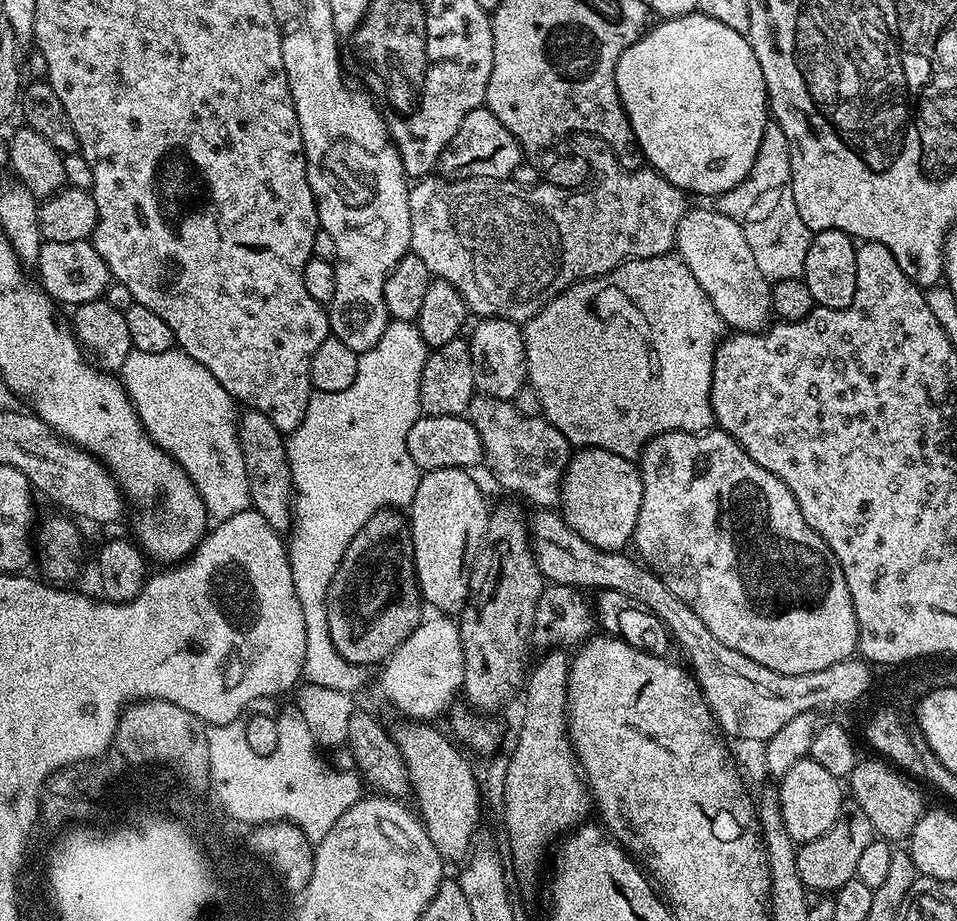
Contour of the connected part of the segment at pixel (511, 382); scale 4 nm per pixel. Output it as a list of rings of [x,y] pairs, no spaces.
[[[497,316],[480,318],[467,337],[472,373],[477,393],[495,400],[515,401],[518,390],[528,378],[528,359],[521,325],[515,320],[503,320]]]

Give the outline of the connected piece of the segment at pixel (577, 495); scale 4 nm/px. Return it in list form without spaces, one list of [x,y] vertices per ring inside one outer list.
[[[581,447],[573,451],[564,470],[564,479],[560,482],[559,515],[590,546],[604,552],[619,552],[629,547],[638,522],[638,510],[642,506],[642,478],[640,469],[629,457],[619,456],[610,450]]]

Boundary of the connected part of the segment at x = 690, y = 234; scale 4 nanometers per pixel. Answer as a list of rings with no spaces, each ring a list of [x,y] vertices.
[[[695,210],[686,212],[676,231],[674,245],[677,255],[690,267],[702,290],[706,291],[714,308],[718,310],[720,319],[733,331],[762,332],[771,325],[772,315],[772,289],[771,283],[758,269],[754,254],[747,245],[746,236],[741,227],[719,210]]]

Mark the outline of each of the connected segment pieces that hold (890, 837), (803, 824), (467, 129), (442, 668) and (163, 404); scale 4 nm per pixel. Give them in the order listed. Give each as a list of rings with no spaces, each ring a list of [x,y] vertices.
[[[861,759],[856,769],[852,771],[850,777],[851,799],[853,796],[856,799],[855,807],[864,812],[866,818],[870,818],[872,831],[879,839],[889,842],[907,841],[912,835],[914,826],[918,826],[921,816],[926,811],[924,796],[915,788],[916,784],[900,768],[883,759],[874,759],[876,760]]]
[[[810,758],[794,762],[794,766],[790,766],[790,770],[786,770],[786,774],[779,777],[781,816],[792,841],[813,840],[834,827],[845,807],[844,796],[846,800],[845,789],[843,792],[840,784],[841,781],[837,776],[830,774],[830,770],[818,766],[818,762]]]
[[[481,106],[462,118],[458,134],[454,134],[446,150],[442,150],[438,172],[450,180],[506,180],[523,160],[524,151],[520,149],[515,134],[506,130],[487,106]]]
[[[432,614],[432,617],[421,619],[420,625],[392,651],[383,665],[384,673],[380,676],[380,688],[384,696],[401,712],[401,717],[412,722],[432,722],[448,708],[448,703],[455,698],[464,686],[464,655],[459,623],[448,614]]]
[[[134,350],[121,366],[118,376],[128,391],[129,400],[136,407],[144,431],[163,452],[170,453],[172,459],[180,463],[182,470],[186,470],[209,517],[219,522],[234,518],[234,514],[249,511],[252,503],[250,486],[246,478],[246,462],[242,458],[240,439],[236,433],[238,408],[232,395],[220,385],[218,378],[214,378],[214,374],[206,370],[206,366],[194,362],[194,358],[179,350],[162,354],[146,354]]]

